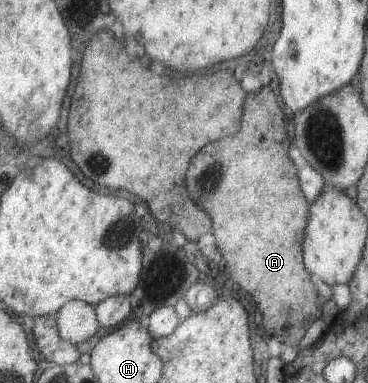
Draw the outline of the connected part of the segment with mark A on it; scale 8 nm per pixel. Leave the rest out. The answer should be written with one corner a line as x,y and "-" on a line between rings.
263,86
260,88
259,92
246,93
245,100
242,106
241,124
239,125
239,130
232,137
221,138
221,140
215,140
215,142
209,142
205,144
195,156
191,156
191,162
187,166
187,178
185,178
185,186
191,200
197,205
201,206
213,220
213,236
215,236
215,244
221,252
221,256
225,258
227,264
231,264
231,268
235,268
237,272
233,272
235,278
235,284
239,288
245,290
251,298
255,301
256,307
260,312
262,318
261,323
265,329
265,334
268,337
277,336
280,342
285,344
285,346
297,347
299,340
305,334
307,327
318,317
320,317
320,309
318,303
320,302
319,295
316,292
316,287
313,282
311,282
309,275
310,272
305,268
303,264
302,256
302,240
303,240
303,230
307,224
307,214
309,205
301,192
300,184
297,184
298,174
295,172
295,166
293,162
289,160
287,156
287,150
289,150
290,145
289,136
287,136
287,130
285,129
285,116
283,110
277,104
277,98
273,93
273,90
269,86

